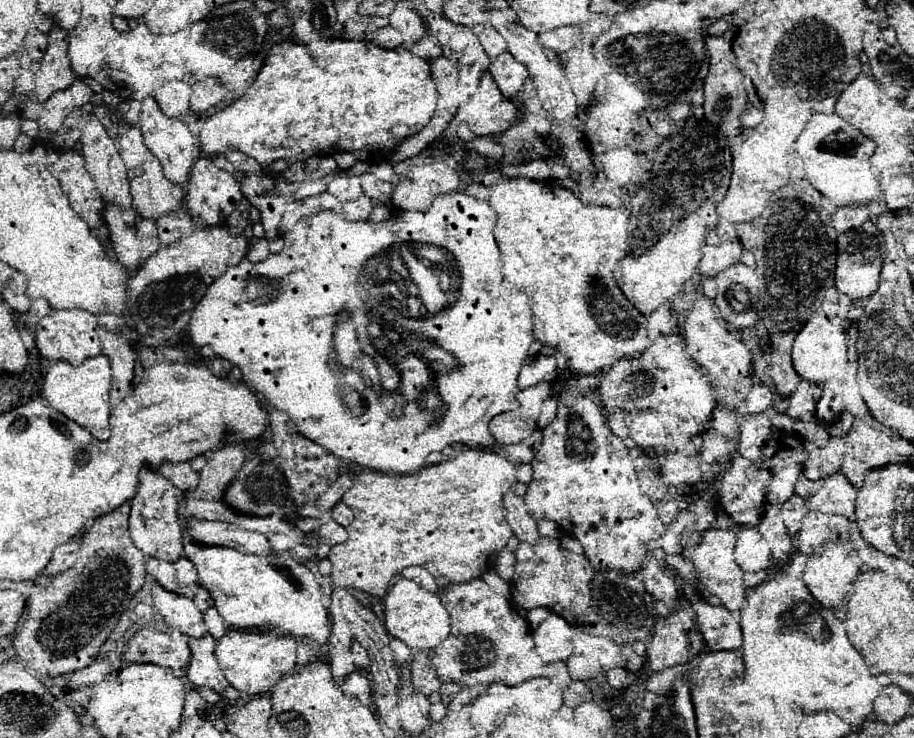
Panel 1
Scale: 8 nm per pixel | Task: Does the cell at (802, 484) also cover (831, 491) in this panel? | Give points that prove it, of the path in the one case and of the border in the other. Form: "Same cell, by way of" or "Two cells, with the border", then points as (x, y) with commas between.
Two cells, with the border (806, 500), (808, 500), (809, 497), (814, 496), (814, 494), (817, 494), (820, 491), (820, 488), (822, 488), (823, 486), (823, 480)

